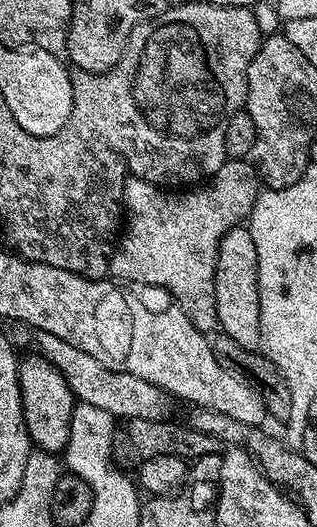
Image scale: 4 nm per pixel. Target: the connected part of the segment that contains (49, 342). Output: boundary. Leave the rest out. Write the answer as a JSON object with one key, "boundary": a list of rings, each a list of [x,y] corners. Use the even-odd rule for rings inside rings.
{"boundary":[[[45,331],[39,332],[35,337],[36,347],[40,350],[37,352],[57,367],[79,402],[104,409],[120,421],[141,419],[164,423],[168,420],[174,399],[164,388],[152,385],[150,381],[142,381],[142,377],[134,377],[125,371],[104,367],[102,361],[94,361],[90,353],[82,353],[82,349],[74,349],[74,345],[62,341],[62,337],[54,337]]]}

